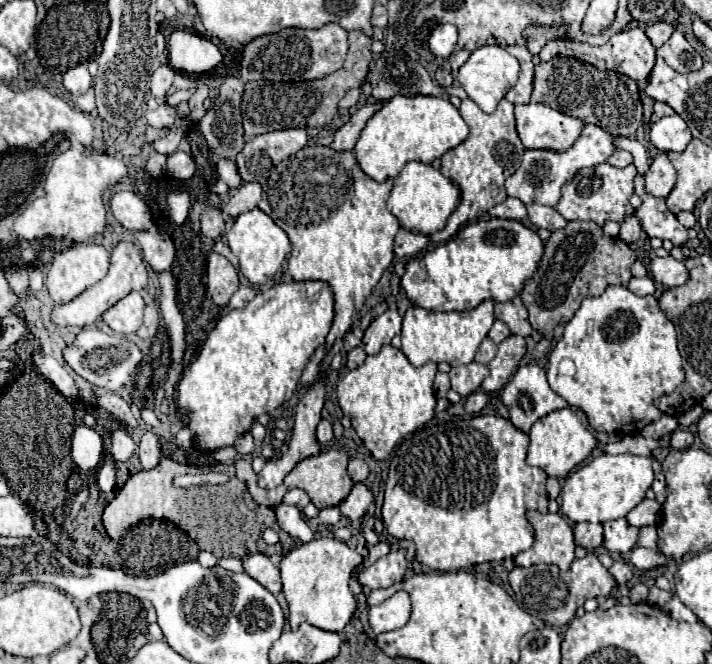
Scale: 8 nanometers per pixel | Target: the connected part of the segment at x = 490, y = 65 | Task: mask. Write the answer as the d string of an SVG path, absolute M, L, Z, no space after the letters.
M480 46L476 48L470 58L466 60L466 64L459 69L458 82L462 84L462 88L468 92L468 96L484 110L484 112L494 112L498 102L506 96L506 92L516 84L520 74L520 66L518 60L514 56L510 56L504 48L500 46Z

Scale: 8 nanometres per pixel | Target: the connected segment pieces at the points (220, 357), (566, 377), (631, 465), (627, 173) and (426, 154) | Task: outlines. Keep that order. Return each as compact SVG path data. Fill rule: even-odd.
M324 282L276 284L258 292L254 300L246 304L246 308L224 314L206 338L198 358L184 370L176 388L176 406L180 414L188 416L188 428L194 436L194 446L202 452L234 446L234 442L250 430L260 414L274 412L288 402L310 356L318 346L324 344L324 338L332 328L332 318L334 296L330 286Z
M608 286L602 296L588 296L582 300L574 318L566 324L564 336L554 344L548 356L546 376L550 388L562 396L568 406L586 414L594 432L616 432L626 436L642 432L644 426L662 416L654 400L662 394L672 394L676 386L684 382L684 368L676 346L674 324L664 316L656 298L636 296L622 286Z
M600 454L592 462L584 464L582 468L574 470L572 476L566 478L562 486L560 510L570 522L608 522L626 516L634 506L638 506L644 500L646 490L652 486L654 472L652 472L652 460L646 456L634 456L634 454Z
M598 164L592 168L582 168L576 172L572 180L568 180L562 186L562 198L556 206L556 210L566 218L566 220L592 220L598 226L604 226L606 220L612 222L622 222L626 216L634 214L634 208L630 206L630 196L634 194L634 180L636 176L636 166L630 164L626 168L614 168L610 164Z
M394 96L366 122L354 146L354 156L360 168L372 180L384 182L386 178L396 178L404 164L412 160L430 164L434 158L440 158L444 152L464 142L466 136L468 136L466 122L446 98Z

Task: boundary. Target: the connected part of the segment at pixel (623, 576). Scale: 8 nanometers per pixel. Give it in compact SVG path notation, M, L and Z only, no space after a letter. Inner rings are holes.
M618 560L614 562L614 566L610 568L610 574L616 578L616 582L620 586L626 586L632 578L634 578L634 568L630 564L626 564L624 560Z

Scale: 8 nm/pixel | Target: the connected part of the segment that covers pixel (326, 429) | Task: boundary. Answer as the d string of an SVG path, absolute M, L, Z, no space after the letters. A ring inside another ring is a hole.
M322 420L322 422L316 426L316 440L318 440L322 446L326 446L332 438L334 438L334 434L332 434L332 422Z

